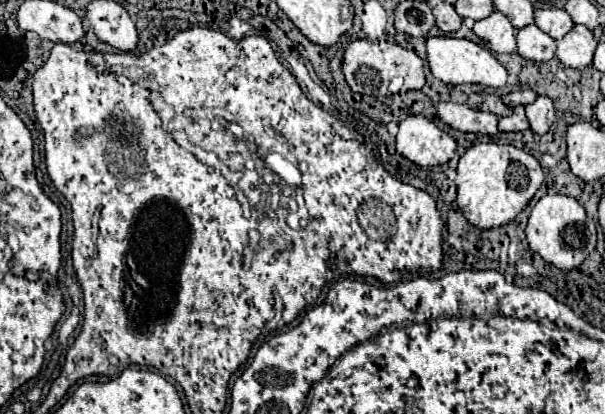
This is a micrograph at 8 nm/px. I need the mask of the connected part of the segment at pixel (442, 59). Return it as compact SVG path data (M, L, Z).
M430 37L426 39L428 49L428 65L436 79L442 83L462 85L462 83L476 83L484 87L500 89L506 85L506 69L494 59L494 55L480 45L468 41L468 39L456 39L456 37Z

